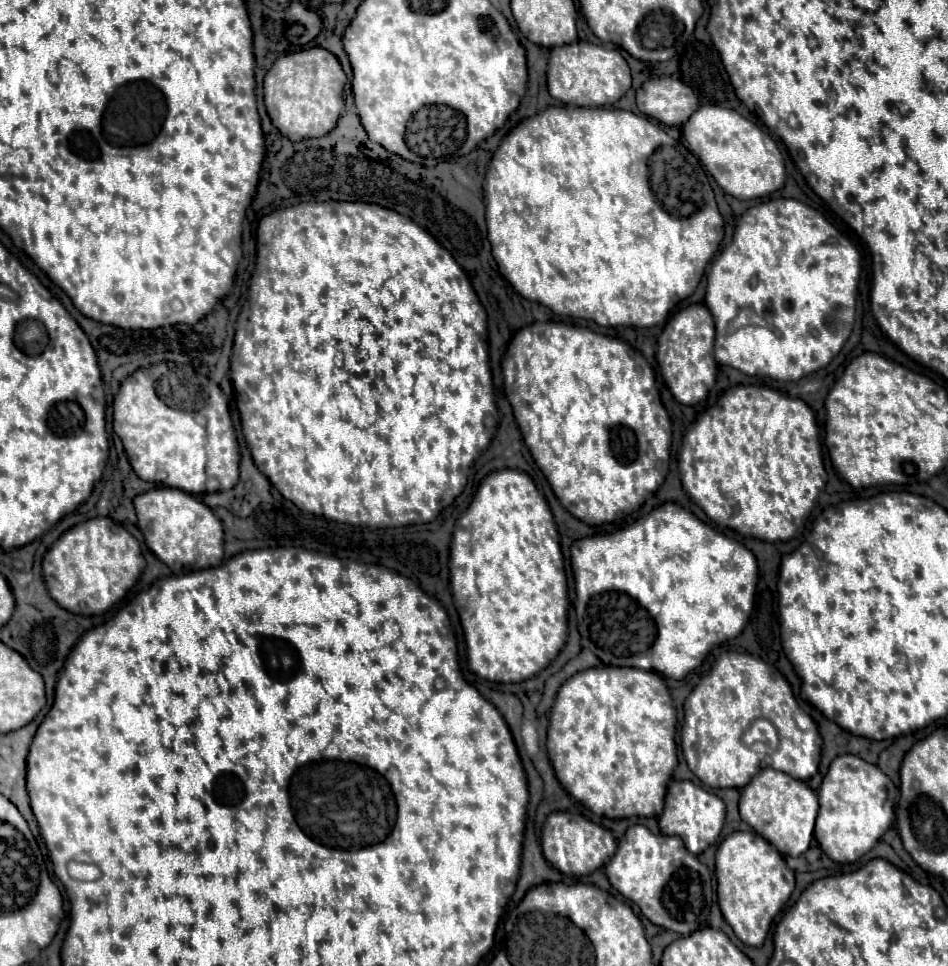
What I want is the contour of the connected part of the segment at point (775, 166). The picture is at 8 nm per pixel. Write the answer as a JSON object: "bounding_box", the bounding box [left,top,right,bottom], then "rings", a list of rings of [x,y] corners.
{"bounding_box":[683,104,785,200],"rings":[[[715,104],[699,106],[699,110],[695,110],[695,114],[685,122],[683,136],[715,182],[739,200],[763,198],[785,186],[783,156],[773,138],[731,108]]]}

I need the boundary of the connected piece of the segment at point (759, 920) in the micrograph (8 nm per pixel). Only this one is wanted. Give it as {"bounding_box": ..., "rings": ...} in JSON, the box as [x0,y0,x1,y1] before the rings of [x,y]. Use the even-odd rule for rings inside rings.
{"bounding_box":[715,832,795,946],"rings":[[[733,832],[715,854],[717,902],[725,922],[747,946],[763,946],[769,926],[795,888],[795,874],[783,856],[755,832]]]}

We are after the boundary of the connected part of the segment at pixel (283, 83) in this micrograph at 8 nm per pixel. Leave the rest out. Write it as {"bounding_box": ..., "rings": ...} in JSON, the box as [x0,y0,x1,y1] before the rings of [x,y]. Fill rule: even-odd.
{"bounding_box":[265,48,345,142],"rings":[[[309,48],[281,56],[265,76],[265,106],[271,124],[291,142],[329,134],[343,110],[345,72],[325,48]]]}

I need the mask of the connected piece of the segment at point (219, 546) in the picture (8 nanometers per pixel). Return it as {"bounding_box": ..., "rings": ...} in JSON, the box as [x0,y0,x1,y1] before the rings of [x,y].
{"bounding_box":[135,488,223,570],"rings":[[[155,488],[135,498],[137,526],[147,546],[171,570],[179,568],[215,568],[223,560],[223,526],[213,510],[195,496],[177,488]]]}

